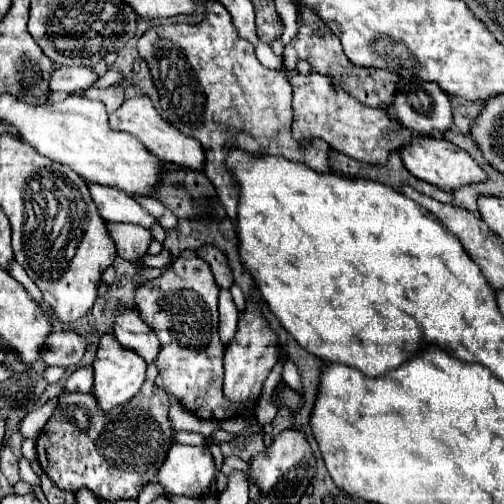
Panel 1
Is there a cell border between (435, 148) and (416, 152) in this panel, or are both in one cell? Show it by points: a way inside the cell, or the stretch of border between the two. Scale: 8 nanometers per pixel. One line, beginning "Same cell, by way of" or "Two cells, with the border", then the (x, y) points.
Same cell, by way of (424, 159)

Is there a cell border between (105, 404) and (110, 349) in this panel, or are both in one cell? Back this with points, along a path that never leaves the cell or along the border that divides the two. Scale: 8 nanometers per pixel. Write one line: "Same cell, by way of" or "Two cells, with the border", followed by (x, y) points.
Same cell, by way of (126, 368)

